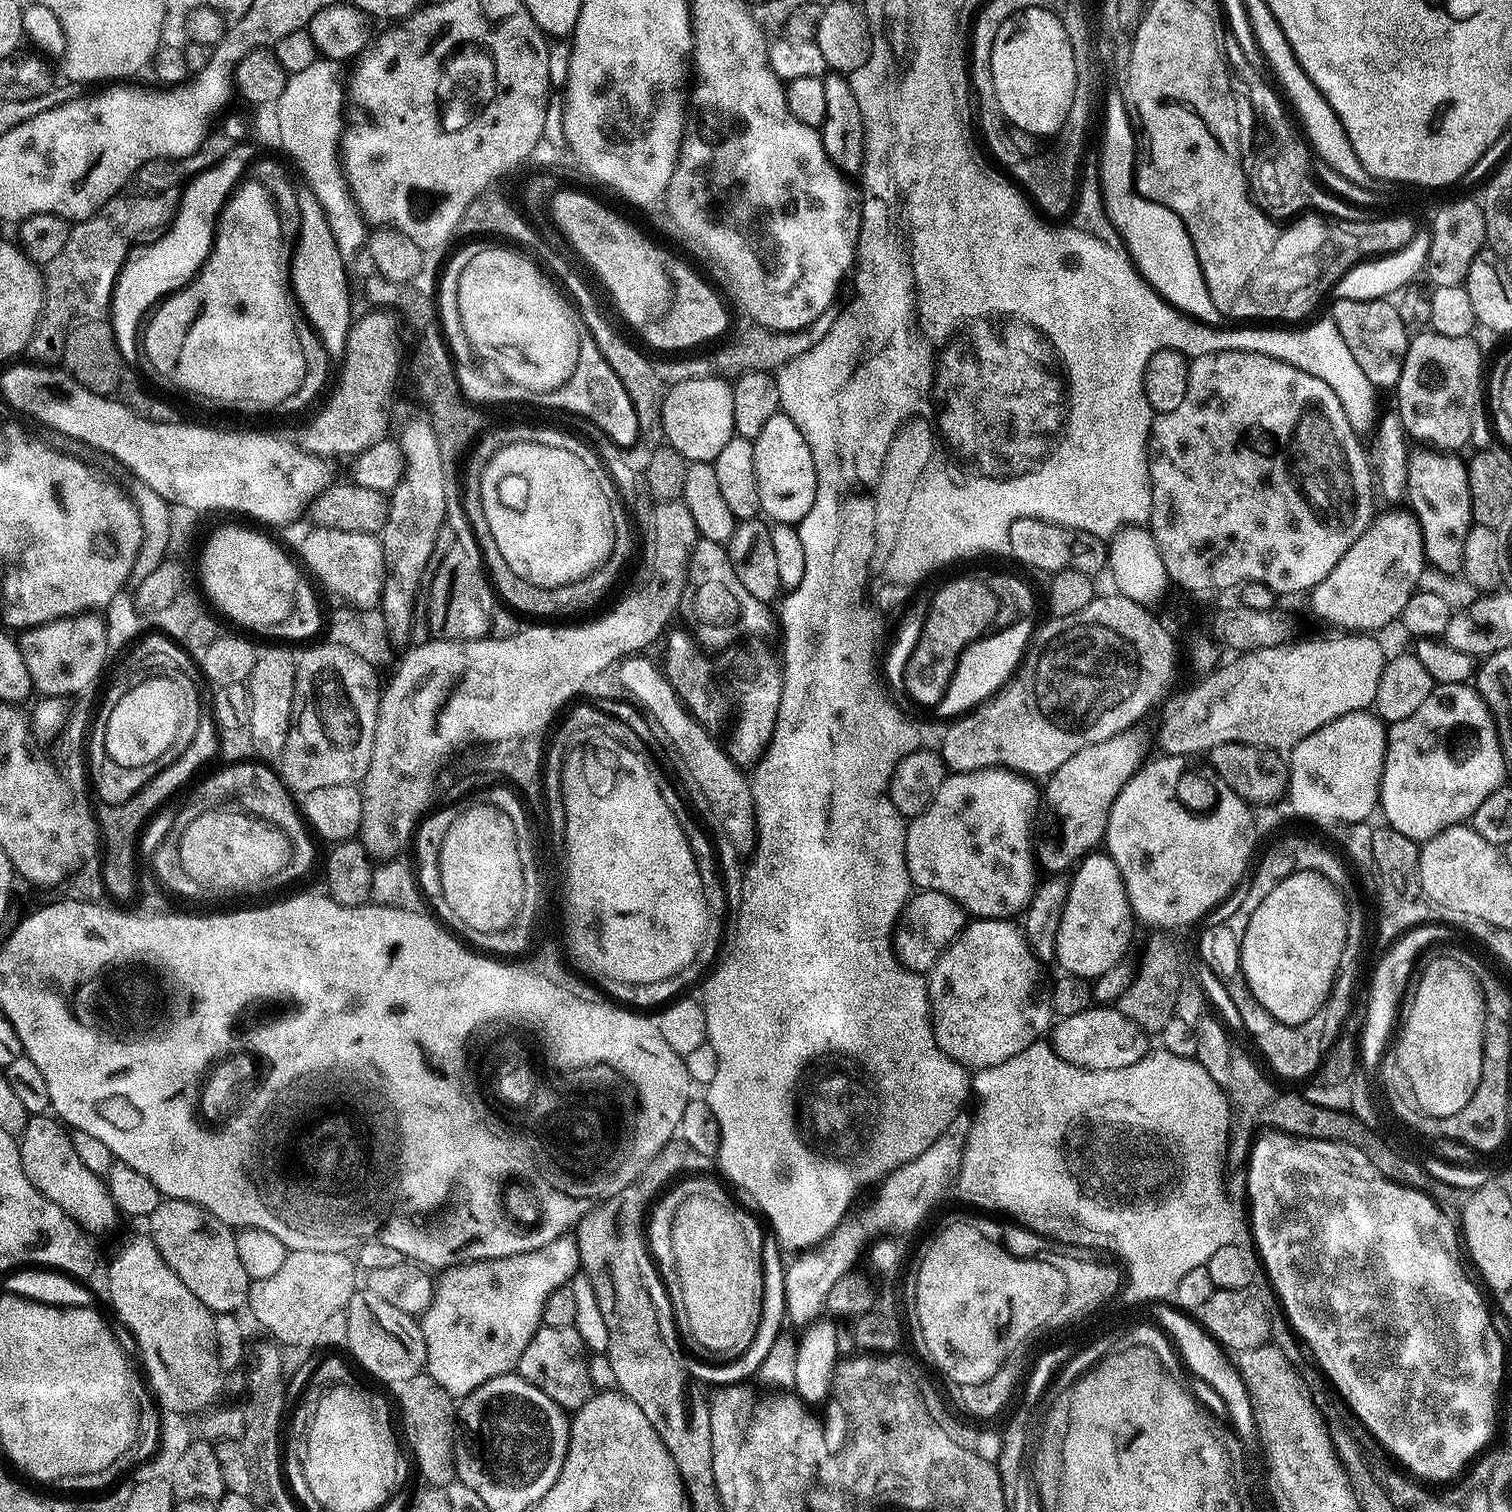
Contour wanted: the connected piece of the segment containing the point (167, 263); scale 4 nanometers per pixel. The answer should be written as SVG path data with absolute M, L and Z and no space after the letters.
M237 143L221 160L219 157L212 167L205 168L203 172L191 177L167 225L168 233L158 237L157 240L149 239L147 242L137 244L124 259L124 265L116 275L116 285L112 291L110 323L114 330L114 338L118 342L118 350L125 361L132 362L136 352L138 356L138 337L142 332L142 321L149 309L157 302L171 296L173 292L179 292L199 273L204 261L208 259L214 243L218 217L229 196L245 179L250 165L257 159L255 146L248 143Z

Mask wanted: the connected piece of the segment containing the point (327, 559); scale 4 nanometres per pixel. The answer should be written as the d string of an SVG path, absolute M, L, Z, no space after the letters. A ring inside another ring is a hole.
M313 527L300 544L304 564L329 588L341 596L341 601L357 609L375 609L383 594L384 547L376 536L350 534L350 530L330 530Z

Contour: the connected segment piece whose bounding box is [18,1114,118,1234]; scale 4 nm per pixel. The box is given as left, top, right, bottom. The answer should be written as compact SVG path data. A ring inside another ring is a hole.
M29 1115L26 1130L18 1138L22 1170L26 1170L26 1178L34 1182L34 1186L50 1202L57 1204L71 1220L89 1233L108 1228L118 1219L116 1203L110 1198L105 1177L93 1174L78 1158L74 1150L69 1129L55 1115Z

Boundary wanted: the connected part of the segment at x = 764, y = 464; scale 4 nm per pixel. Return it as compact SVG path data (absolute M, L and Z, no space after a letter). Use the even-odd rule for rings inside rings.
M783 410L766 422L754 441L754 474L758 478L760 510L769 521L796 526L810 514L816 493L814 458L806 438L802 438L802 430Z

